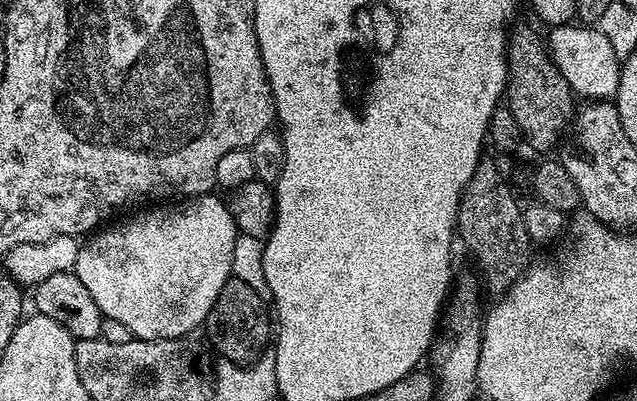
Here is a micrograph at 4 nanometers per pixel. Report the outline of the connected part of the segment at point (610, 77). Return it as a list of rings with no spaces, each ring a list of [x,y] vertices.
[[[568,23],[556,25],[548,33],[551,34],[546,34],[545,40],[551,61],[557,67],[557,71],[565,75],[565,83],[569,83],[572,93],[593,101],[614,98],[619,86],[621,59],[617,51],[613,51],[613,43],[605,39],[598,27],[587,23]]]

